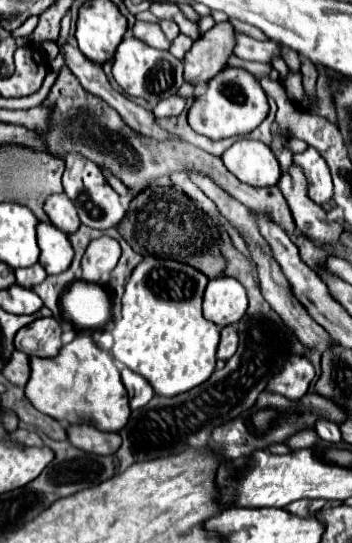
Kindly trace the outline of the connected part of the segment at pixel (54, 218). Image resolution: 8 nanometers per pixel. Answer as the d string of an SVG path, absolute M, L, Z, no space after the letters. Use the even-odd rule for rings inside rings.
M59 193L59 195L51 195L47 201L45 201L45 213L49 217L49 221L61 229L63 233L71 235L79 229L81 221L77 217L77 209L73 207L73 203L69 201L69 197L65 193Z

